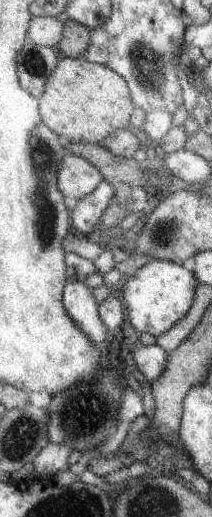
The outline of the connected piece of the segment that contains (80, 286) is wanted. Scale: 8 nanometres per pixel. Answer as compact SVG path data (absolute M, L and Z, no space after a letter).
M74 278L65 285L63 302L74 324L78 324L78 328L82 328L94 344L102 346L108 331L100 322L97 303L92 292L93 289L86 282Z

